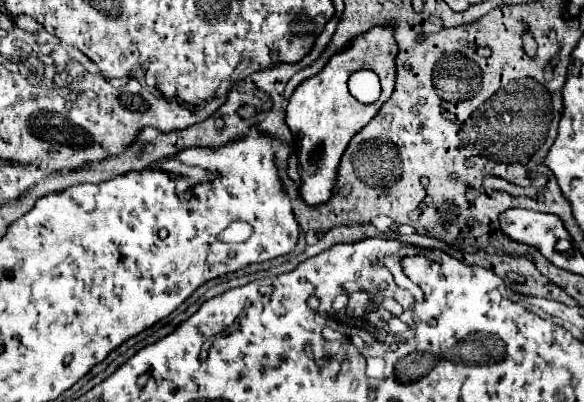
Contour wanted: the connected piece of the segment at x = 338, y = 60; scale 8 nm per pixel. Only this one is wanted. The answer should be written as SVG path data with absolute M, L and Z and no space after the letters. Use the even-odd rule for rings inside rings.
M376 25L370 31L354 37L340 53L334 53L330 57L330 61L326 63L326 67L320 73L316 73L314 77L302 81L296 87L296 91L292 93L290 101L288 101L288 107L286 107L286 123L288 123L290 131L296 133L296 139L300 143L300 147L296 149L296 157L288 165L288 175L298 183L298 187L302 191L302 197L308 201L308 205L318 205L318 203L328 201L328 197L332 195L332 185L336 181L334 179L336 177L336 167L340 163L342 153L348 147L348 141L378 115L380 103L386 103L392 97L394 81L396 81L396 55L398 55L398 47L394 43L394 33L392 31L394 31L392 25ZM362 67L370 67L380 77L382 97L380 97L380 103L376 103L376 105L360 105L360 101L354 101L348 95L348 87L346 87L348 75L354 73L356 69L362 69Z

